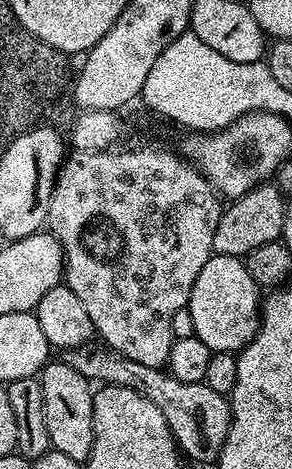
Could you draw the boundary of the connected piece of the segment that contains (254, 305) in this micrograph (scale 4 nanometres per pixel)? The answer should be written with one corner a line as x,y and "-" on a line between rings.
211,255
192,285
188,310
192,313
194,335
211,353
237,353
248,346
260,322
260,288
237,255

